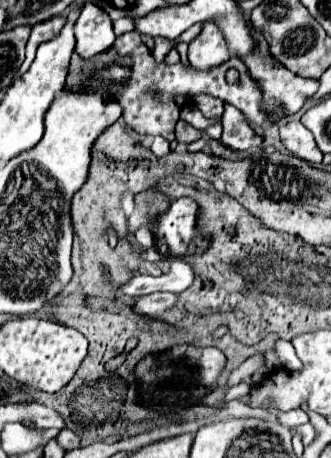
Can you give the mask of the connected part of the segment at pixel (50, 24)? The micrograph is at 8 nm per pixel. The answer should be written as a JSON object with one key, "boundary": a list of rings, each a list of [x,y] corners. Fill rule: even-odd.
{"boundary":[[[54,16],[54,18],[50,18],[50,20],[38,22],[38,24],[32,28],[32,34],[30,34],[30,40],[28,40],[28,46],[26,46],[26,60],[24,60],[24,64],[18,68],[16,76],[22,76],[22,74],[30,68],[30,64],[32,64],[32,60],[34,60],[36,48],[38,48],[44,40],[56,38],[58,32],[60,32],[60,28],[62,28],[64,24],[66,24],[66,16]]]}

